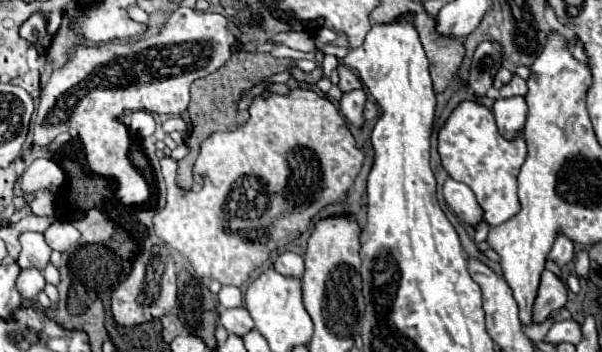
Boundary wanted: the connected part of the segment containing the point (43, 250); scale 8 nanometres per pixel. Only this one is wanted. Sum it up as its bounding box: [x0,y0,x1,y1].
[18,231,52,271]

